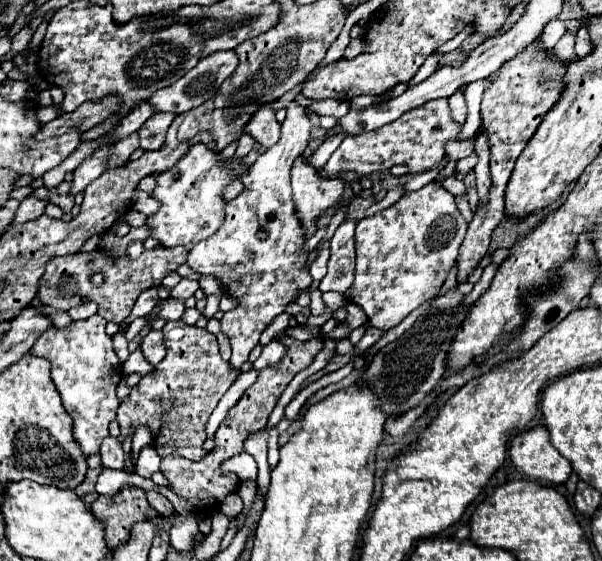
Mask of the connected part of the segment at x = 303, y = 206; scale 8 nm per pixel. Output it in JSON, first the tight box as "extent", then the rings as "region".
{"extent":[292,158,344,238],"region":[[[296,158],[292,166],[292,200],[296,218],[300,220],[306,238],[316,234],[318,220],[326,210],[340,206],[344,188],[344,178],[330,178],[328,182],[320,182],[320,178],[316,178],[316,168],[310,168],[302,158]]]}

